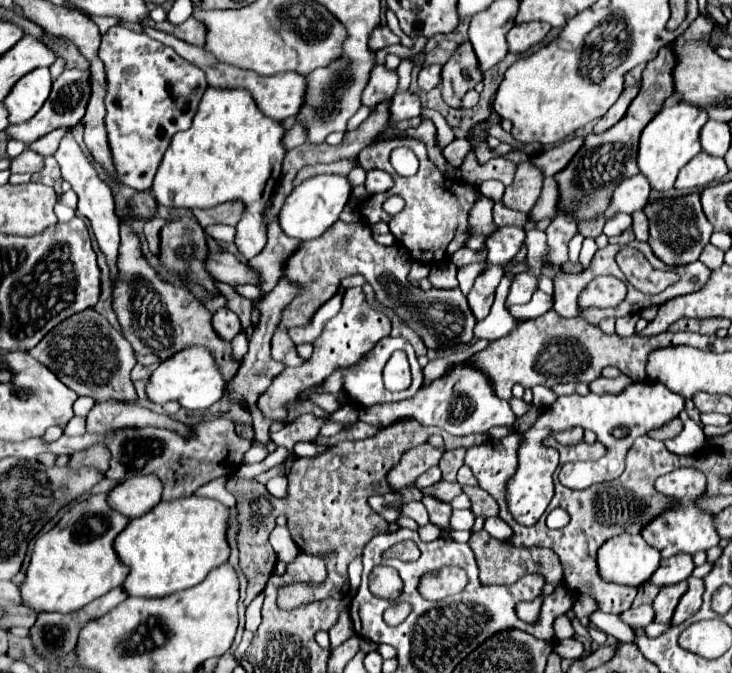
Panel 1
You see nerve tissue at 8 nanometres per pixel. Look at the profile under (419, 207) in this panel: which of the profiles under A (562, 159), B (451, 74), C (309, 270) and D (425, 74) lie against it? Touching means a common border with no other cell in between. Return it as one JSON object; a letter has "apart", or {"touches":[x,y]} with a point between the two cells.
{"A":"apart","B":"apart","C":{"touches":[406,249]},"D":"apart"}

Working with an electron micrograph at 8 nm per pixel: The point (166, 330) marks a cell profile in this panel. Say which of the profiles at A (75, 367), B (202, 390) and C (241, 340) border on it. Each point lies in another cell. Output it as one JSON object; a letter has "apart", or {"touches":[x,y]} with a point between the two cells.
{"A":{"touches":[130,344]},"B":{"touches":[207,350]},"C":{"touches":[231,355]}}

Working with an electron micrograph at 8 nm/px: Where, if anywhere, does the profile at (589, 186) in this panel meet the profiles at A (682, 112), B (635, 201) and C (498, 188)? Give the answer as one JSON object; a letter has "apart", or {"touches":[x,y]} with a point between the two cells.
{"A":{"touches":[639,138]},"B":{"touches":[615,189]},"C":"apart"}

